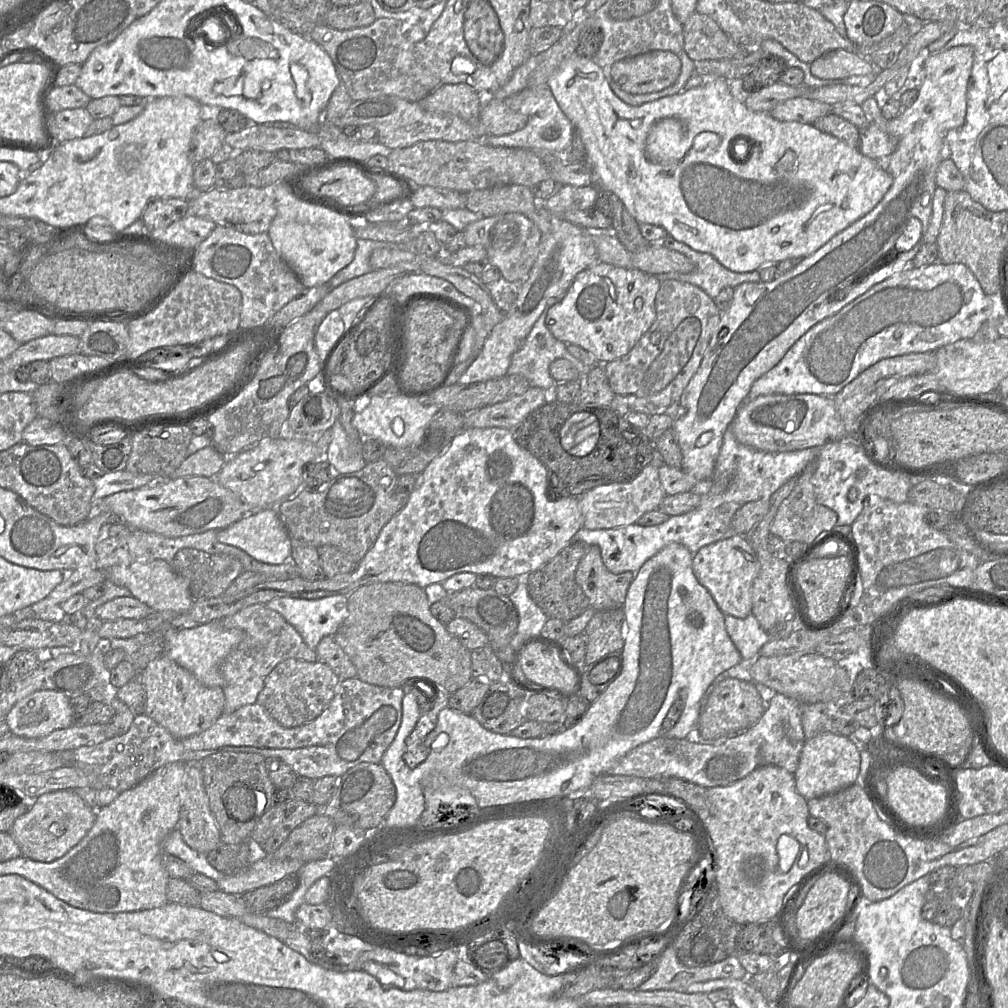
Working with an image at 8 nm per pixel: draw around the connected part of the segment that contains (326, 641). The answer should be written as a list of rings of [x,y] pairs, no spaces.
[[[333,636],[323,637],[315,651],[318,661],[328,665],[340,679],[357,677],[356,667]]]

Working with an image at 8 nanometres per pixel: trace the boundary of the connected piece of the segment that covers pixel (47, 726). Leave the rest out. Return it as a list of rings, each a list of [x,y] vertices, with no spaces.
[[[39,690],[17,702],[5,717],[11,734],[41,738],[73,725],[70,699],[53,690]]]

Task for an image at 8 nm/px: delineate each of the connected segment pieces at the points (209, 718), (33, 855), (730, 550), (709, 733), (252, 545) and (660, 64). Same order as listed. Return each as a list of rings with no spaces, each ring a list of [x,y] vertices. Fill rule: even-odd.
[[[164,653],[151,660],[139,672],[147,702],[146,714],[177,738],[186,738],[209,729],[223,715],[223,687],[202,684],[190,671],[169,659]]]
[[[72,789],[48,792],[37,797],[31,808],[14,821],[10,834],[23,856],[39,862],[53,862],[86,836],[94,824],[96,811]]]
[[[734,535],[706,545],[693,554],[692,561],[697,580],[709,591],[725,615],[742,619],[751,614],[751,590],[760,565],[747,536]]]
[[[727,678],[719,682],[705,699],[698,719],[700,738],[705,741],[738,736],[759,722],[765,712],[765,702],[753,682]]]
[[[275,507],[255,510],[225,529],[216,530],[217,539],[247,553],[256,561],[282,565],[290,561],[293,541],[281,522]]]
[[[656,50],[619,60],[609,72],[622,90],[631,94],[650,94],[675,83],[681,72],[681,61],[678,54]]]

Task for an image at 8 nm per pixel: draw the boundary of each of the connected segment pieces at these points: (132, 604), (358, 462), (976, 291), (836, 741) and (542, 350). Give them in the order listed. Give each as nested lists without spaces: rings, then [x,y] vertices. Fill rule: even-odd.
[[[133,595],[115,598],[96,609],[94,616],[102,621],[118,619],[139,619],[149,615],[153,610]]]
[[[339,421],[332,427],[332,439],[327,449],[327,461],[339,474],[357,472],[365,467],[362,453],[354,453],[353,445]]]
[[[961,263],[934,264],[907,268],[872,286],[835,314],[809,329],[787,351],[781,361],[751,386],[746,401],[762,395],[838,394],[848,383],[881,359],[910,353],[935,352],[961,339],[972,339],[993,312],[992,299],[986,295],[971,270]]]
[[[821,732],[805,741],[794,773],[796,789],[807,801],[836,793],[856,783],[860,764],[860,752],[848,736]]]
[[[551,298],[548,300],[544,311],[532,327],[530,333],[528,334],[520,348],[513,354],[507,372],[507,374],[519,375],[526,378],[529,381],[531,387],[538,387],[548,391],[548,401],[555,401],[554,389],[557,382],[552,378],[549,370],[550,365],[553,361],[561,358],[569,360],[580,372],[580,377],[587,370],[586,366],[580,360],[574,358],[573,355],[565,347],[565,344],[557,340],[546,326],[545,321],[548,310],[551,306],[558,303],[559,301],[560,298]]]

